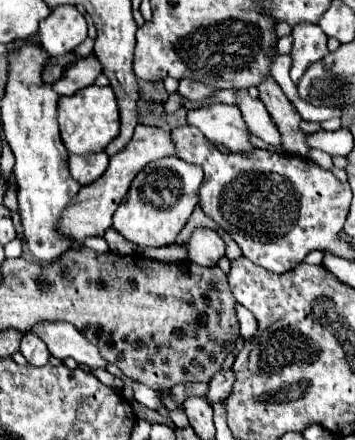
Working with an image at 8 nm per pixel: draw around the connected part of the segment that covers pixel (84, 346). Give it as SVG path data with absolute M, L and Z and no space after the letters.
M38 322L34 330L28 330L44 340L50 348L50 354L56 358L74 358L78 364L86 364L90 368L106 368L106 360L100 356L98 348L92 346L74 326L66 322Z

